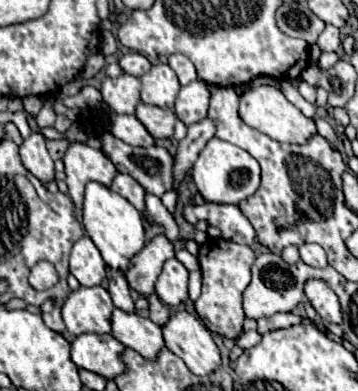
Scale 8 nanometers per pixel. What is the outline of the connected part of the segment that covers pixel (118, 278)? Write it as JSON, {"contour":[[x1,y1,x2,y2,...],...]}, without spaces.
{"contour":[[106,266,106,278,108,278,108,292,112,296,112,302,116,308,122,308,126,312,134,312,134,302,130,298,130,288,128,282,124,278,124,272,120,270,112,270,110,266]]}

